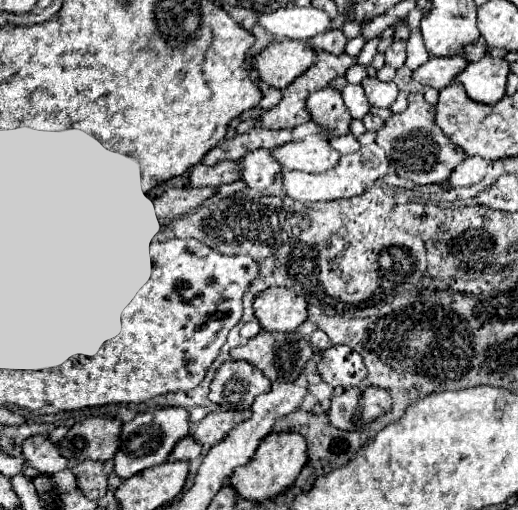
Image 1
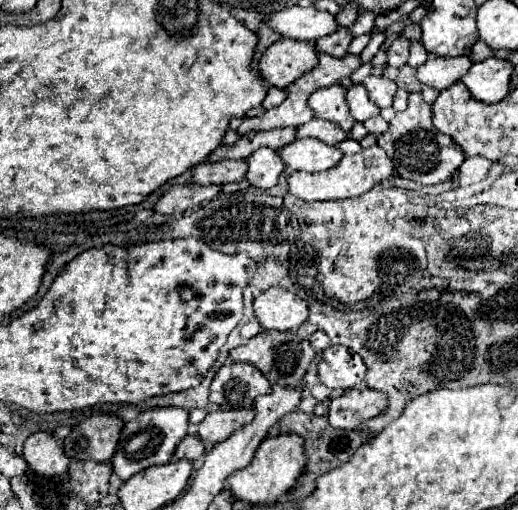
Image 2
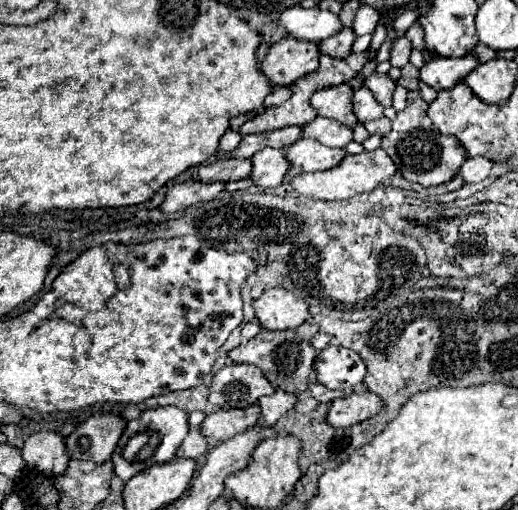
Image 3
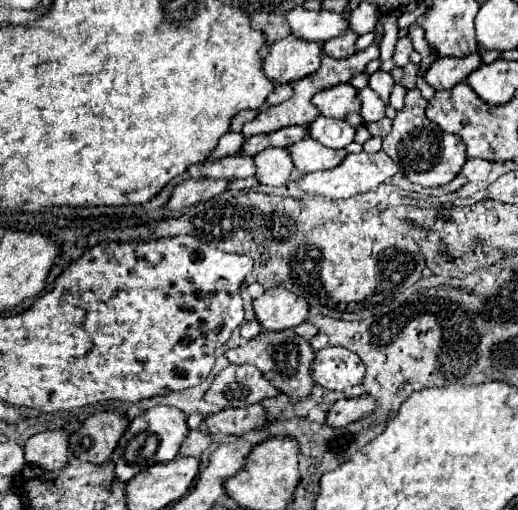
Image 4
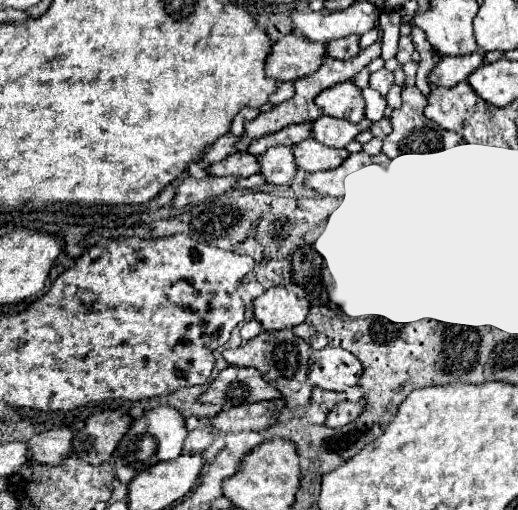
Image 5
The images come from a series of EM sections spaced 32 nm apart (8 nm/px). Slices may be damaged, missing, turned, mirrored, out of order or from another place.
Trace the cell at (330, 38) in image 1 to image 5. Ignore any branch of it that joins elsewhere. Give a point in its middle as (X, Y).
(346, 48)

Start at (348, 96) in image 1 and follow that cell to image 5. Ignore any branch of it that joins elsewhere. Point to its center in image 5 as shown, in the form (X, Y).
(375, 104)

